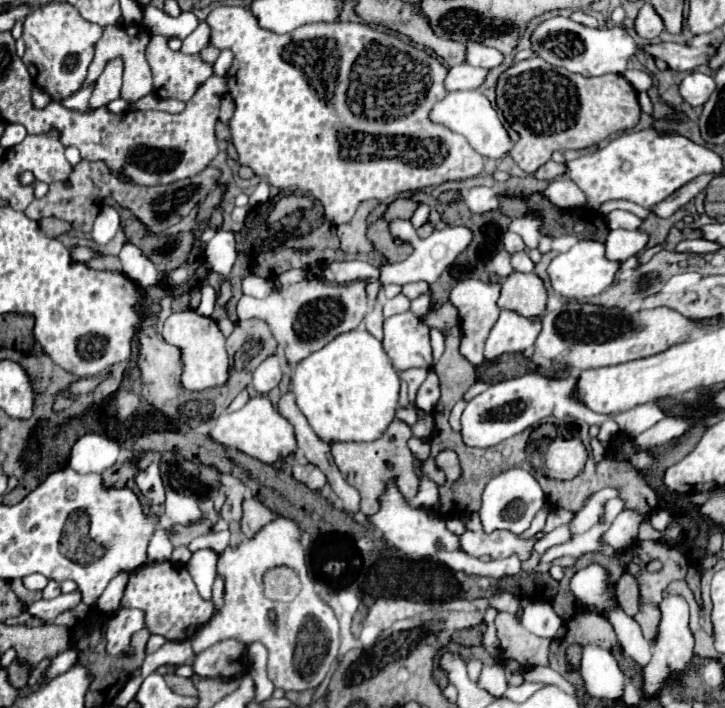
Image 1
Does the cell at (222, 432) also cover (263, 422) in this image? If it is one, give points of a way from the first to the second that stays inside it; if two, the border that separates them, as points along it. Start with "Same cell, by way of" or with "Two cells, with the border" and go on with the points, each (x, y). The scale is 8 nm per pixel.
Same cell, by way of (244, 435)

